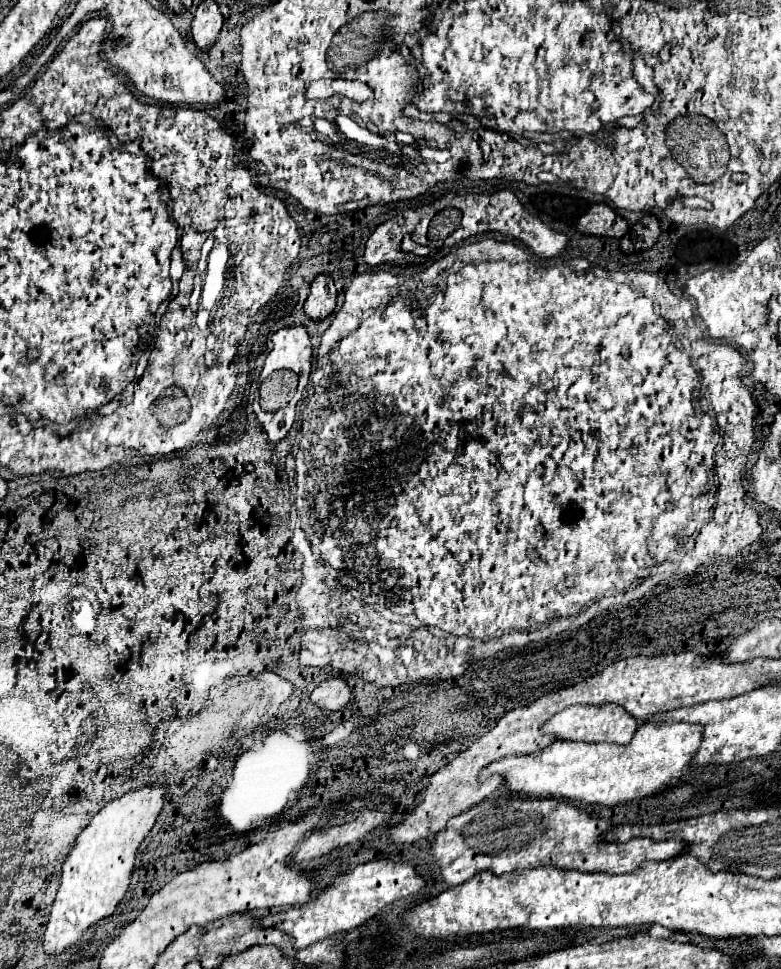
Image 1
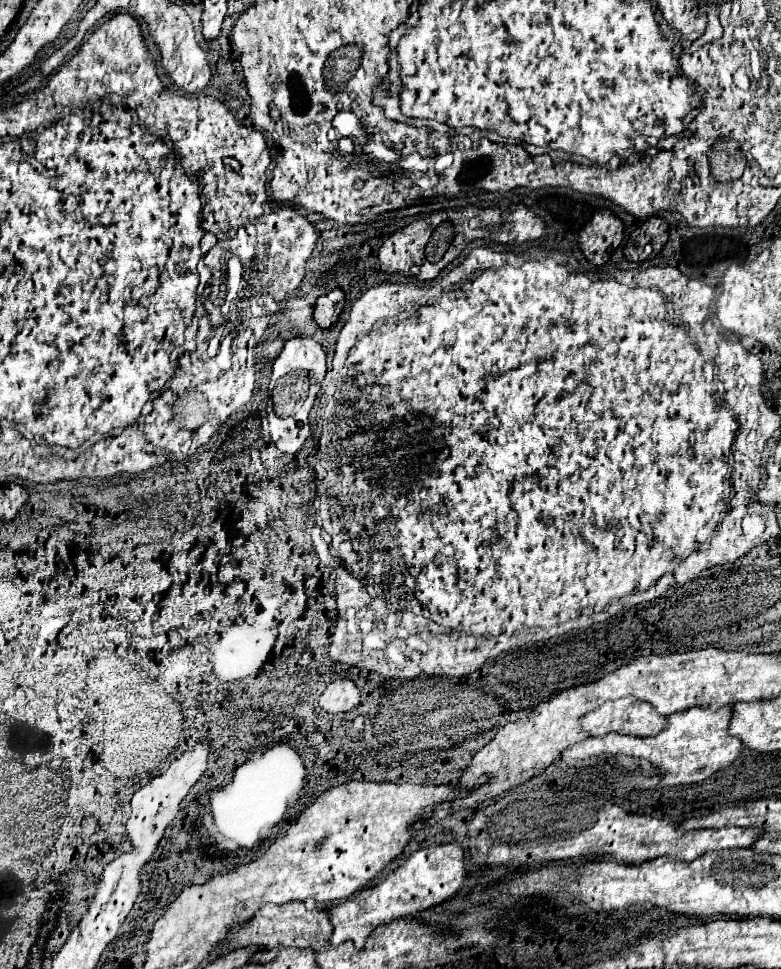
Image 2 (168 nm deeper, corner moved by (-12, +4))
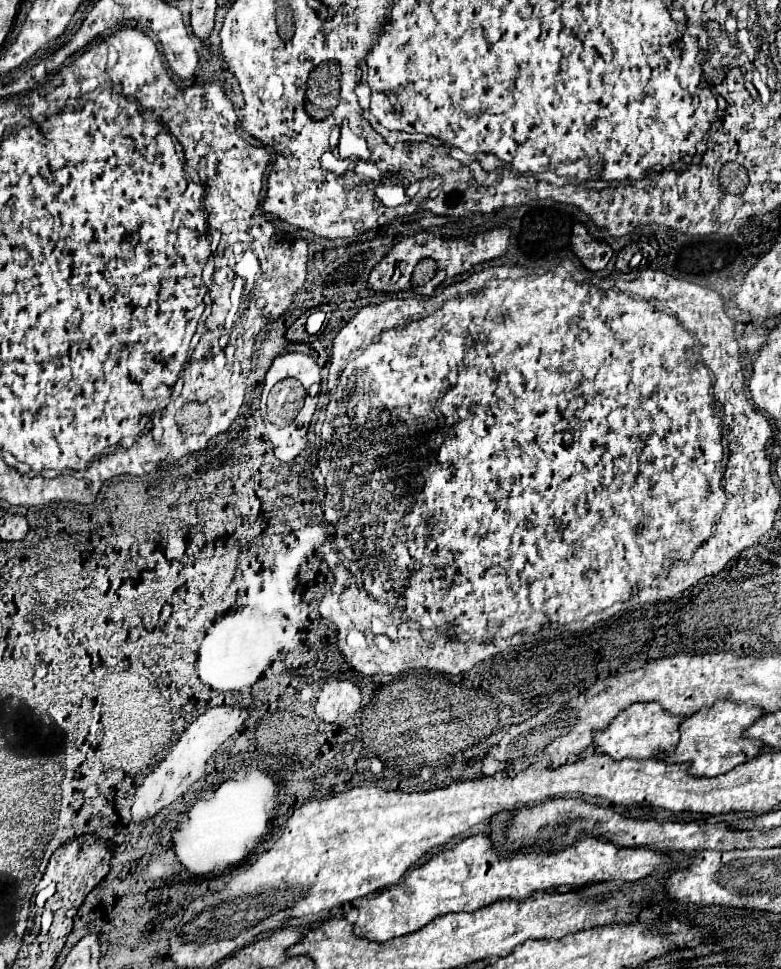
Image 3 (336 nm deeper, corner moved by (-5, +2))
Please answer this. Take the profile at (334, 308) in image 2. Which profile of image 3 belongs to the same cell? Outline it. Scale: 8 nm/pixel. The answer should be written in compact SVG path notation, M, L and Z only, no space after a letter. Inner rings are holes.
M314 308L306 310L306 312L290 326L290 330L286 332L286 338L288 338L290 342L312 342L312 340L318 338L318 334L308 334L308 332L306 332L306 320L308 320L308 316L312 314L312 310L314 310Z

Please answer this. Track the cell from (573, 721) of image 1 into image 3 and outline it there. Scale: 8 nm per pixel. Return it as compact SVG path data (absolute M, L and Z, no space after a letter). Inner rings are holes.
M636 702L624 708L604 730L594 730L594 746L614 760L654 758L658 750L674 748L678 744L678 722L682 722L682 718L662 710L658 702Z

